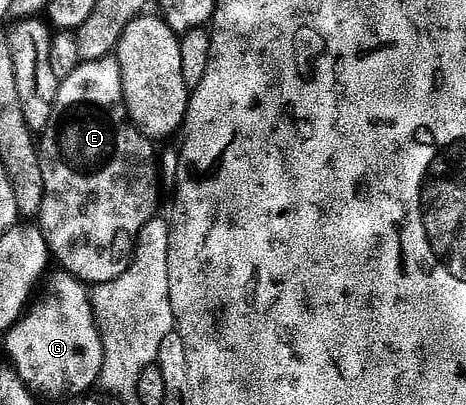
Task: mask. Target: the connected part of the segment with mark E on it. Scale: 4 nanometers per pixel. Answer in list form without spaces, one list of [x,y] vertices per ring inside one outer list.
[[[106,58],[103,60],[86,60],[84,62],[78,63],[78,65],[79,65],[78,68],[75,69],[74,72],[71,73],[70,76],[66,78],[66,80],[65,80],[65,77],[63,80],[63,108],[65,104],[65,113],[63,113],[62,116],[60,113],[59,123],[56,125],[56,128],[58,127],[57,128],[57,144],[53,144],[49,148],[49,156],[53,160],[46,159],[44,163],[42,163],[42,172],[45,178],[45,202],[42,205],[42,210],[39,215],[39,227],[42,234],[45,235],[45,241],[47,241],[49,244],[49,250],[50,250],[52,259],[56,261],[56,263],[58,260],[58,262],[61,263],[63,267],[65,267],[62,269],[64,269],[64,271],[68,273],[68,275],[71,275],[75,277],[75,279],[81,281],[82,284],[86,286],[96,286],[99,284],[106,284],[107,282],[111,282],[115,278],[119,278],[123,274],[127,274],[127,270],[133,264],[133,257],[141,243],[141,238],[142,236],[146,235],[146,233],[148,233],[150,229],[152,229],[149,227],[152,226],[153,219],[156,218],[157,211],[159,211],[161,208],[161,172],[159,169],[157,169],[157,152],[155,149],[153,149],[153,148],[156,148],[154,141],[150,140],[148,136],[143,135],[142,132],[139,131],[139,129],[137,129],[135,125],[133,125],[133,121],[130,120],[129,118],[129,107],[127,107],[125,104],[125,90],[124,90],[123,82],[121,82],[120,84],[117,84],[117,69],[121,67],[121,64],[119,63],[119,61],[116,60],[116,58]]]

